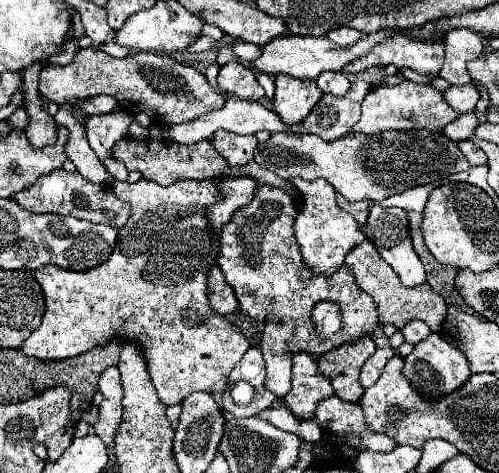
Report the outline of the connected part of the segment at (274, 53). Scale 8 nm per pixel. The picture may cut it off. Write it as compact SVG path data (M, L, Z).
M381 29L377 33L371 33L369 37L359 39L353 47L337 47L333 45L331 39L327 37L301 37L301 35L279 35L275 39L271 39L269 43L261 45L261 55L250 62L251 67L268 75L277 75L277 73L285 73L285 75L293 75L297 79L317 79L319 73L323 71L341 71L349 61L369 53L377 43L385 41L387 37L393 37L395 29Z

